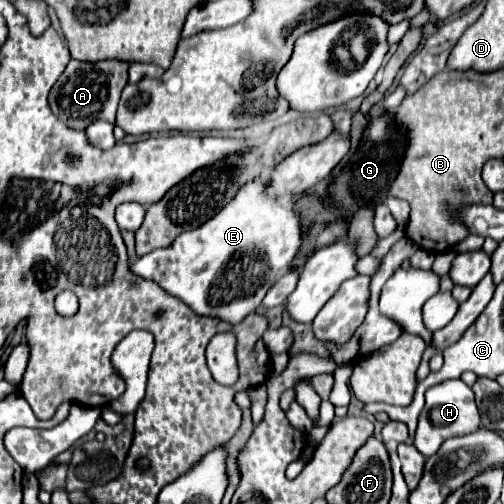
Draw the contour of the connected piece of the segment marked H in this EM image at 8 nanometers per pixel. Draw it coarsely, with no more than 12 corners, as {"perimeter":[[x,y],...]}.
{"perimeter":[[462,379],[428,389],[414,445],[428,457],[442,441],[480,429]]}

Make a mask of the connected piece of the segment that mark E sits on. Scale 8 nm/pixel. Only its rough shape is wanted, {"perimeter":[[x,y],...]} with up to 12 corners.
{"perimeter":[[252,181],[130,271],[240,323],[288,271],[300,219]]}

